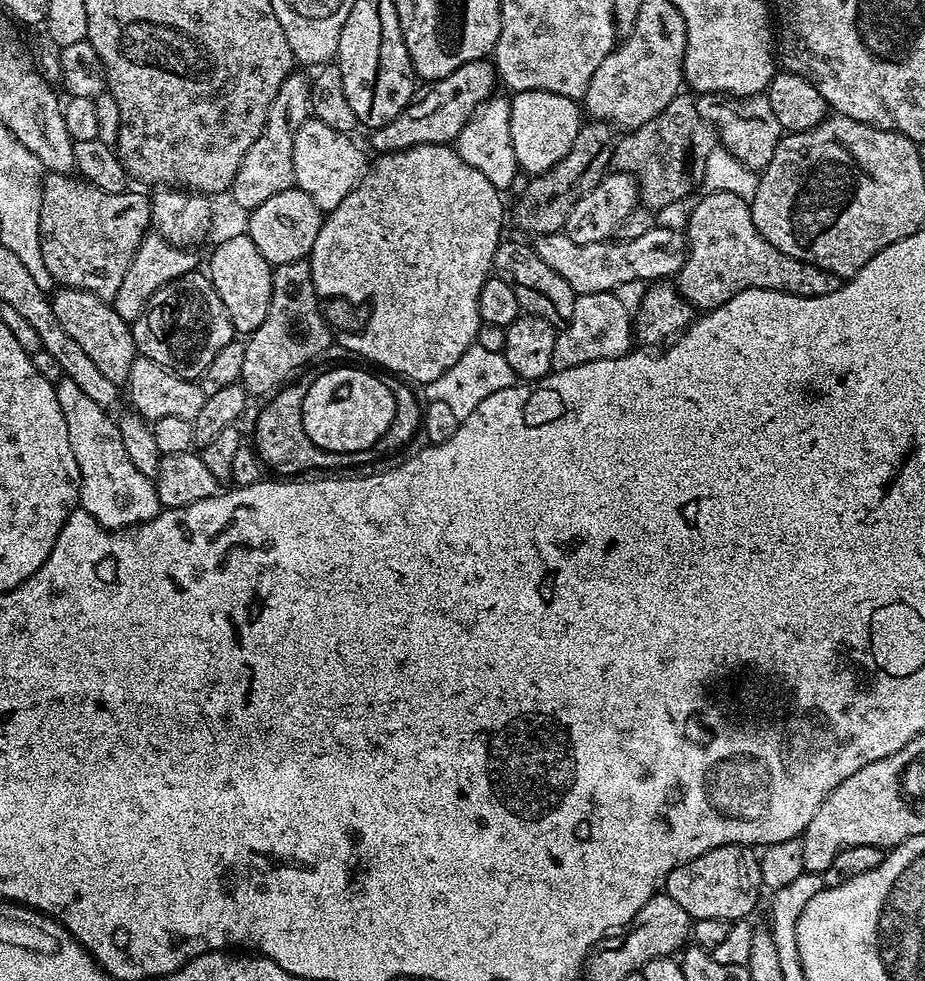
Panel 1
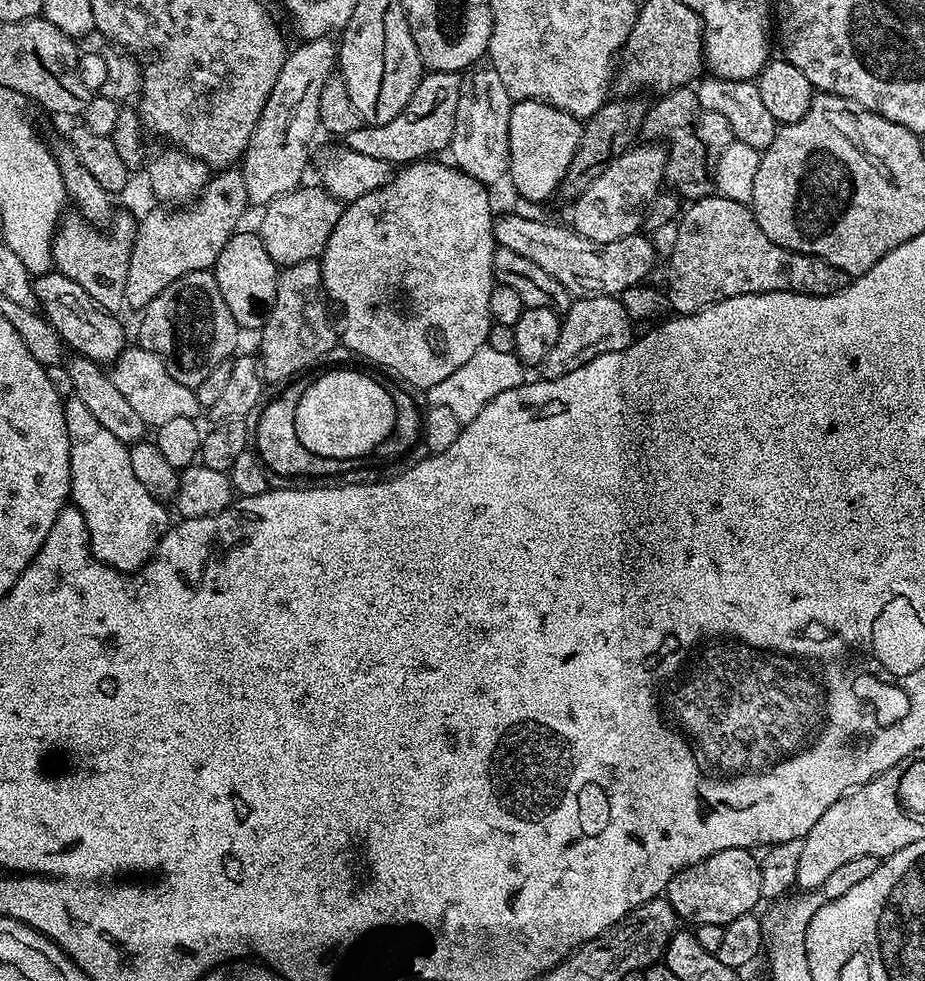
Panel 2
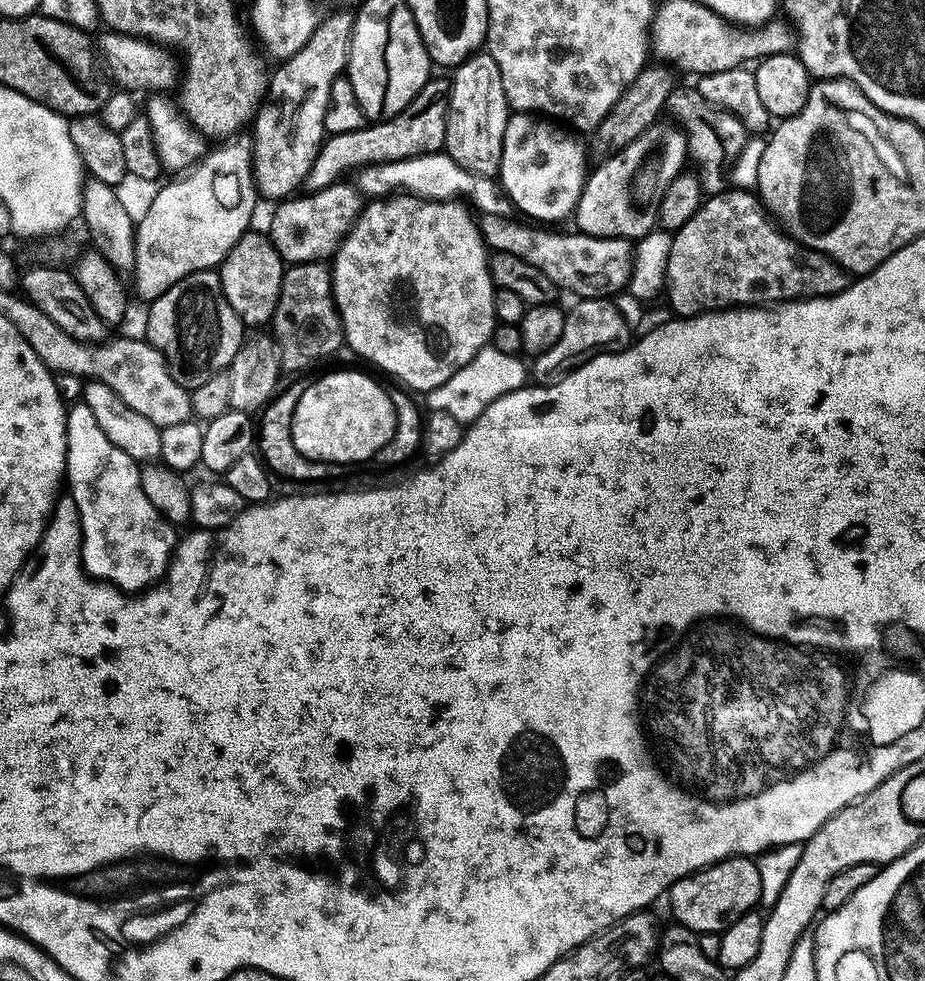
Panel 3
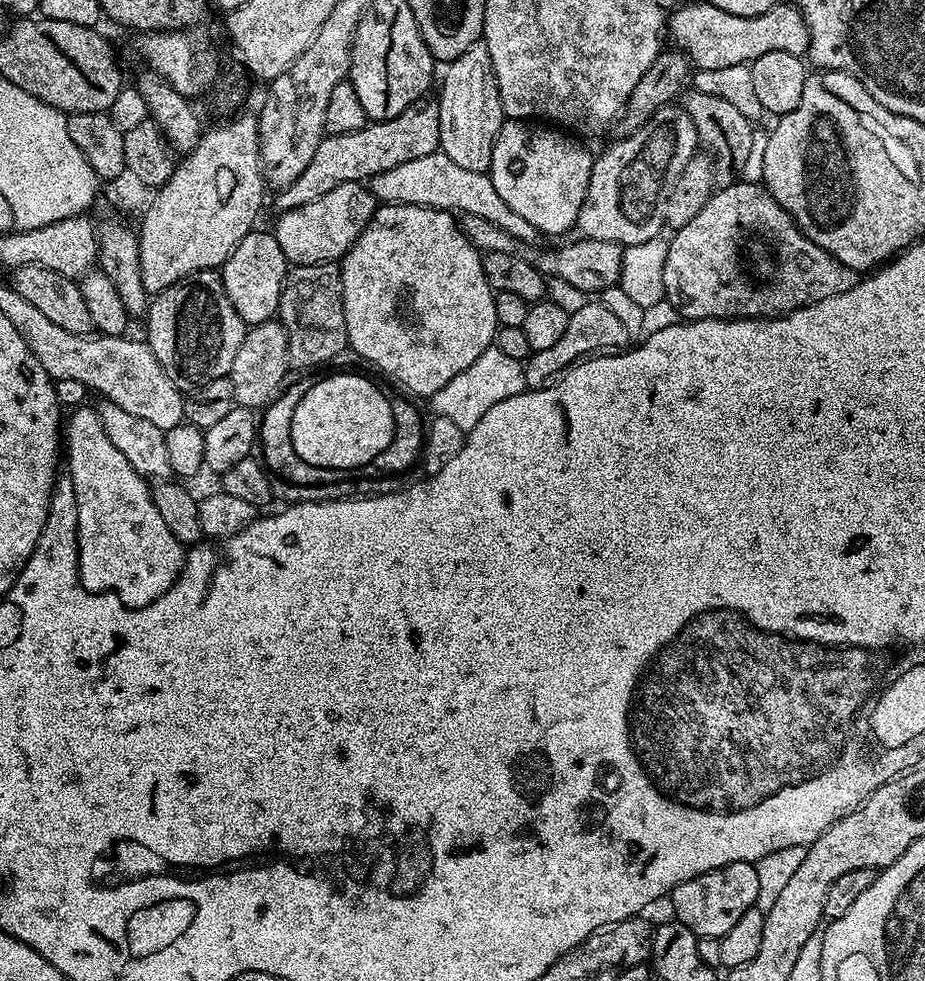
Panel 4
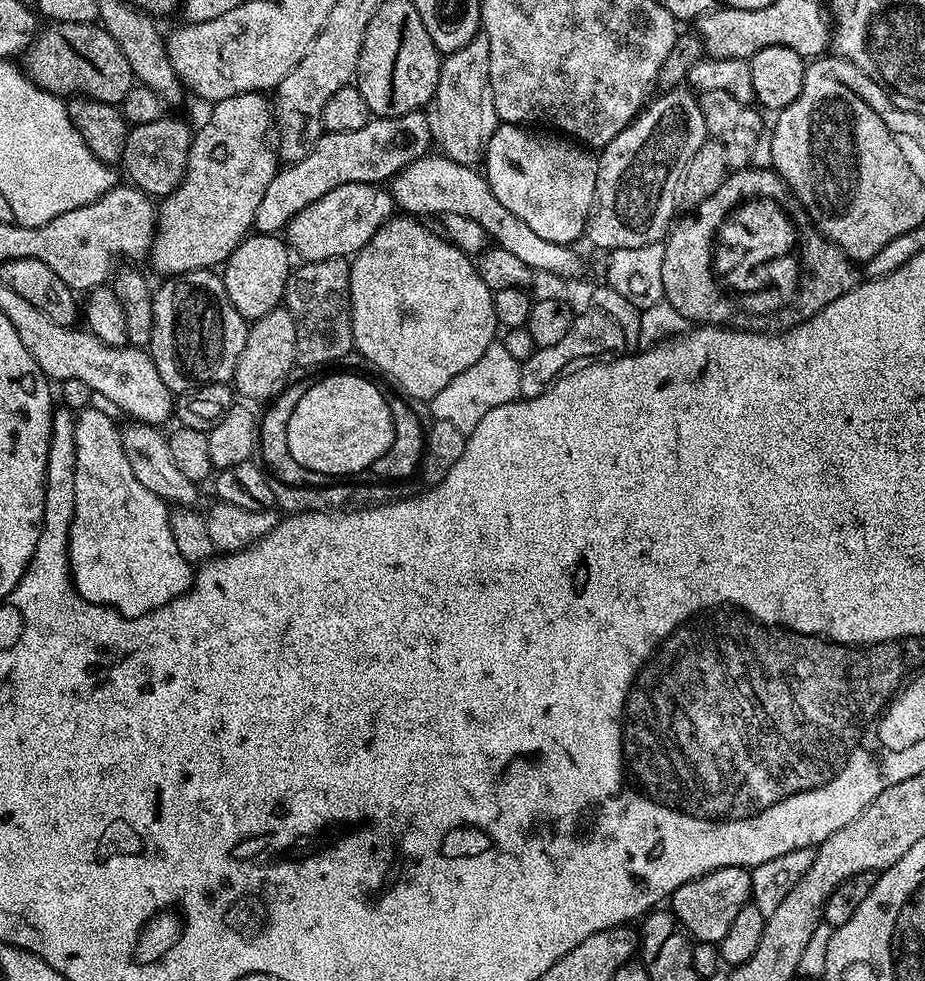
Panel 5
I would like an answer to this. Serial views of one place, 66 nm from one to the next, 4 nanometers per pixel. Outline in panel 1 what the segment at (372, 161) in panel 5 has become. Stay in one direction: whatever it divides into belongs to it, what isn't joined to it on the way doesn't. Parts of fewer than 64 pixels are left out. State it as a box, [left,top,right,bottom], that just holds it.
[371,59,498,153]

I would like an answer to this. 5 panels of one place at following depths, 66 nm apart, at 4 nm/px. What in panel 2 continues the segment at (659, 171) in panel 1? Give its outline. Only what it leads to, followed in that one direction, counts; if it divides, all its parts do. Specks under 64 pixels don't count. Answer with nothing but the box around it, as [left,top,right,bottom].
[642,87,734,201]

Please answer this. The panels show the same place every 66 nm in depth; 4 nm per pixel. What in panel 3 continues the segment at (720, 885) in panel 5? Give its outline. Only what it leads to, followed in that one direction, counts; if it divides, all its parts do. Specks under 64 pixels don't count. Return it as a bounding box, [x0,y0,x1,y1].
[666,856,762,934]

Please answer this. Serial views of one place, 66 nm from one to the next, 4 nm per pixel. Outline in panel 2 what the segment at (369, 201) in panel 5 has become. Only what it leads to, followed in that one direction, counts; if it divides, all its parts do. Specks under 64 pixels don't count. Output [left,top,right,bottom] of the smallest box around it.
[258,186,342,266]

